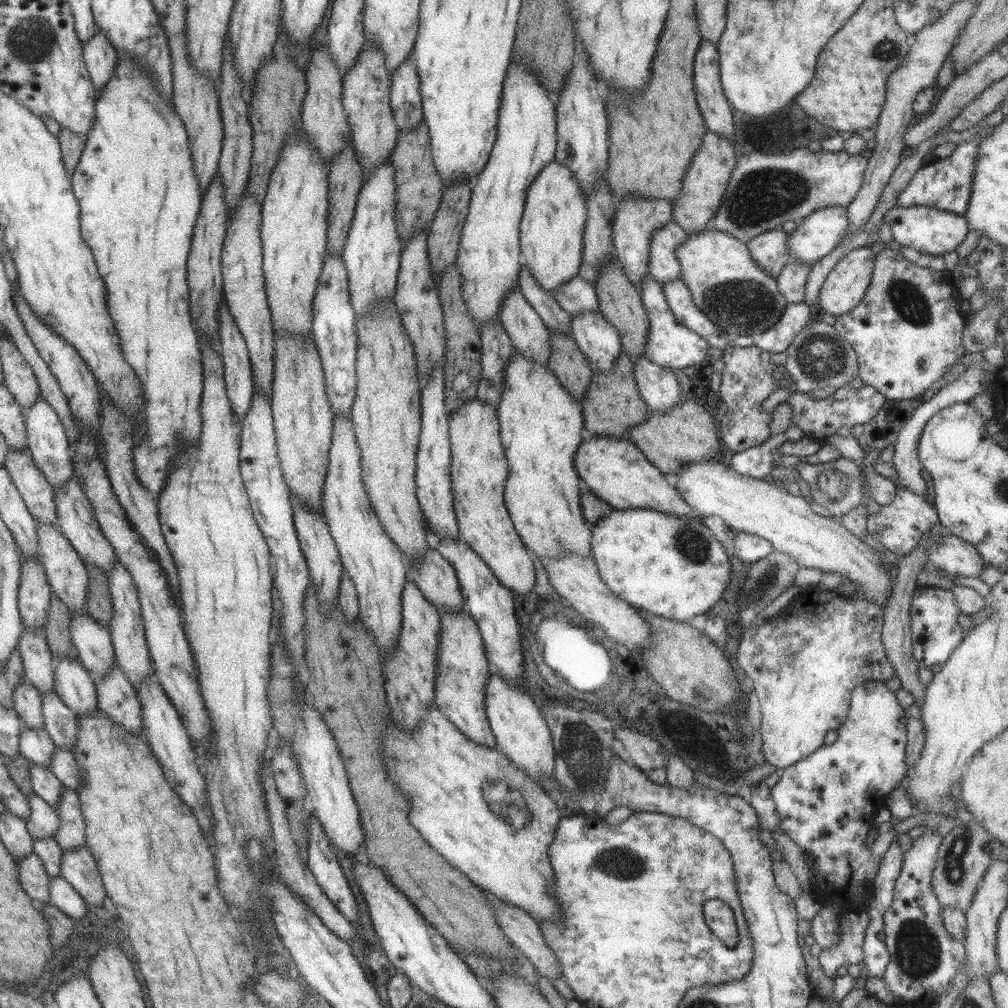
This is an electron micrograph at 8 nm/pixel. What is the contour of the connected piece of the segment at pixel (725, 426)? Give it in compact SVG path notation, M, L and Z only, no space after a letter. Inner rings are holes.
M755 345L747 347L727 347L722 352L724 368L720 372L719 396L723 404L727 406L725 418L720 422L719 433L721 433L721 445L729 454L735 454L748 450L753 446L760 446L770 436L769 424L771 424L771 413L761 410L761 402L777 388L775 383L776 364L769 361L770 352L758 349Z

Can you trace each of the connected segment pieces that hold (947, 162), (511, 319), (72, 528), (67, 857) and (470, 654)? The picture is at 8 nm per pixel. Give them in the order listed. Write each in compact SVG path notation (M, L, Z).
M993 125L983 126L973 138L957 145L949 156L944 159L934 159L919 168L913 174L913 178L909 180L909 184L899 193L895 204L902 207L921 205L963 215L965 208L967 208L969 194L971 194L973 168L975 168L975 160L977 160L977 146L981 140L985 140L991 134L993 128Z
M518 286L503 298L497 316L514 350L531 362L547 366L549 329L523 298Z
M75 477L67 479L67 481L53 491L55 514L57 514L57 523L63 536L69 541L73 550L82 558L84 565L97 566L106 576L112 568L112 563L117 562L115 552L111 548L111 544L105 540L97 520L95 520L95 512L93 506L87 501L83 493L80 481Z
M86 845L64 850L59 868L61 877L71 884L85 903L101 908L107 896L95 859Z
M439 612L439 650L433 682L434 706L453 726L479 746L495 748L495 737L485 713L485 684L489 662L475 621L467 612Z

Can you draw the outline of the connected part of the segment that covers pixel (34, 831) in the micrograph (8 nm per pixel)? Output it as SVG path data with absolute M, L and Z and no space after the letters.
M35 793L27 796L29 800L29 815L25 824L29 836L35 839L53 837L59 829L59 818L56 809L50 807Z

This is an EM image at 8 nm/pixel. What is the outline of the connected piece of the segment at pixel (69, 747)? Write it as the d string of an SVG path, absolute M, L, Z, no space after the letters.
M47 691L41 697L43 728L51 737L54 747L73 752L77 739L77 721L75 712L59 699L57 693Z

